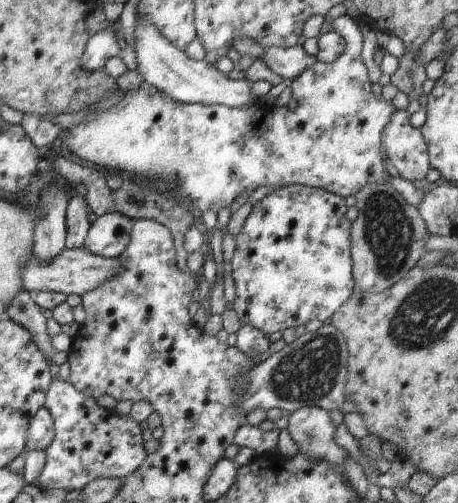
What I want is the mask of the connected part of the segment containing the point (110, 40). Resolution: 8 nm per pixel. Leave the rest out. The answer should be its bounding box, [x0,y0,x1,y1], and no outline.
[81,28,123,72]

